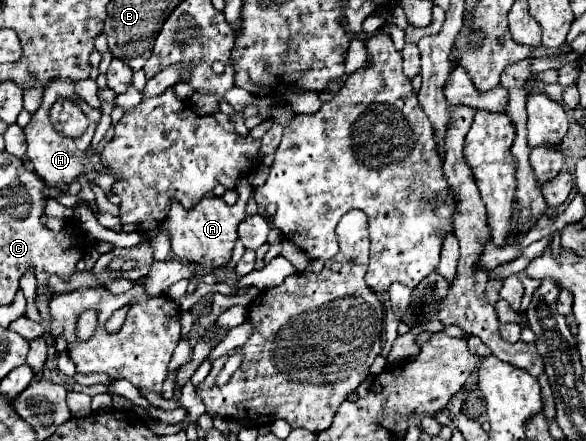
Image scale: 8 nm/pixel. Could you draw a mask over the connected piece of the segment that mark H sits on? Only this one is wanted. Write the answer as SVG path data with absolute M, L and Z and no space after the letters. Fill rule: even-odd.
M50 79L44 87L44 95L42 95L42 105L38 107L38 111L32 115L30 123L24 127L24 133L26 133L26 143L28 143L28 151L26 151L26 157L30 159L30 163L34 165L34 171L40 179L44 179L48 185L64 185L64 183L72 183L78 175L84 175L86 179L94 179L96 177L96 171L92 169L92 163L90 163L90 155L86 159L82 159L84 151L88 149L90 141L92 141L92 135L94 135L94 129L102 117L100 109L94 109L90 107L88 103L84 103L76 93L74 93L74 81L68 81L68 79ZM56 97L68 97L72 101L78 101L80 107L84 107L84 113L88 115L88 121L90 121L90 127L88 127L88 133L84 133L84 137L80 137L78 141L72 141L72 139L66 139L66 137L60 137L52 125L50 125L50 119L48 119L48 111L52 107L52 101L56 101Z

